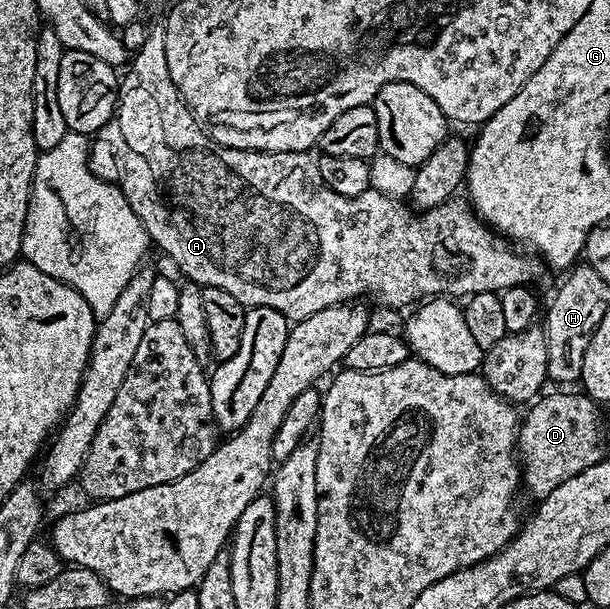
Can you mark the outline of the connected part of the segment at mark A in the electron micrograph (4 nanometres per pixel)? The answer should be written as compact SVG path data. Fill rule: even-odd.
M165 23L150 24L146 33L146 41L137 51L133 53L128 67L120 80L120 91L118 93L118 107L114 119L110 120L96 134L96 139L91 143L88 160L91 165L103 164L106 169L101 169L100 175L103 180L117 181L126 196L128 206L140 218L147 236L163 252L170 256L170 260L183 272L187 281L194 281L202 288L219 288L228 290L232 298L245 304L247 309L268 306L272 310L280 310L286 319L297 322L316 314L316 310L324 310L328 306L336 306L347 302L357 301L367 292L375 296L382 304L391 304L398 308L401 304L413 305L415 302L431 297L469 298L476 293L501 292L512 285L529 285L530 280L538 280L545 272L547 265L541 259L533 255L521 256L519 249L512 246L507 237L497 233L465 199L451 198L444 201L440 206L427 208L415 214L411 205L399 202L393 196L384 196L373 190L360 194L356 198L347 198L344 194L336 194L320 178L318 161L310 152L250 152L247 148L225 148L220 142L211 138L209 131L199 124L194 113L182 100L182 95L176 90L172 78L168 74L168 54L164 54L164 38L166 37Z

